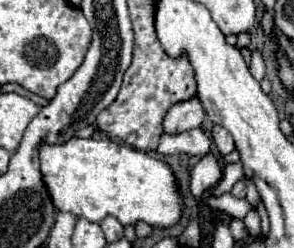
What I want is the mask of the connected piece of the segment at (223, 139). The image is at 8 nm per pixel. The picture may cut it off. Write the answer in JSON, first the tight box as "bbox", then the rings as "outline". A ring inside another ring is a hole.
{"bbox":[212,126,236,156],"outline":[[[214,126],[214,128],[212,128],[212,140],[214,140],[214,144],[216,144],[216,148],[218,148],[218,152],[220,152],[222,156],[226,156],[226,154],[230,154],[232,150],[236,150],[230,132],[228,132],[226,128],[222,128],[222,126]]]}

